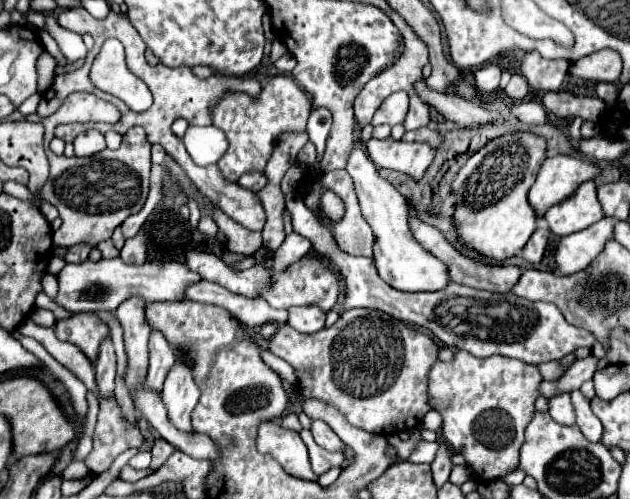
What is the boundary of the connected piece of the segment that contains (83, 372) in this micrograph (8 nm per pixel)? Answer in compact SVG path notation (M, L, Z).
M33 320L23 322L21 328L17 328L23 336L31 336L37 342L43 344L43 348L55 358L59 360L63 366L67 366L89 390L97 392L95 388L95 368L93 364L79 352L75 350L75 346L71 346L69 342L61 342L55 338L53 328L41 328L37 326Z

